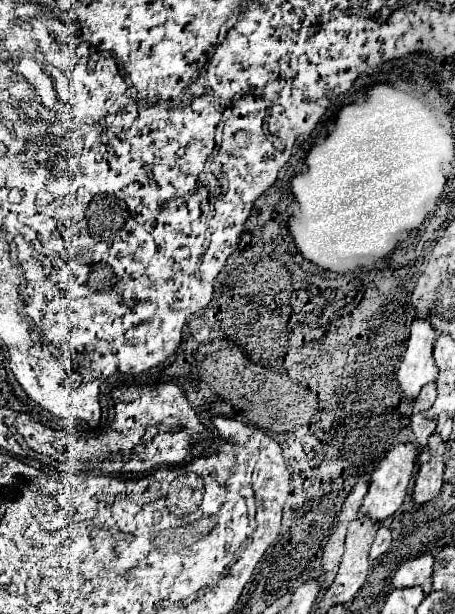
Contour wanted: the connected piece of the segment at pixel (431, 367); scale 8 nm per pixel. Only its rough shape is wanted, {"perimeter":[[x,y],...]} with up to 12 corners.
{"perimeter":[[415,320],[397,370],[399,394],[417,398],[437,378],[435,330]]}

